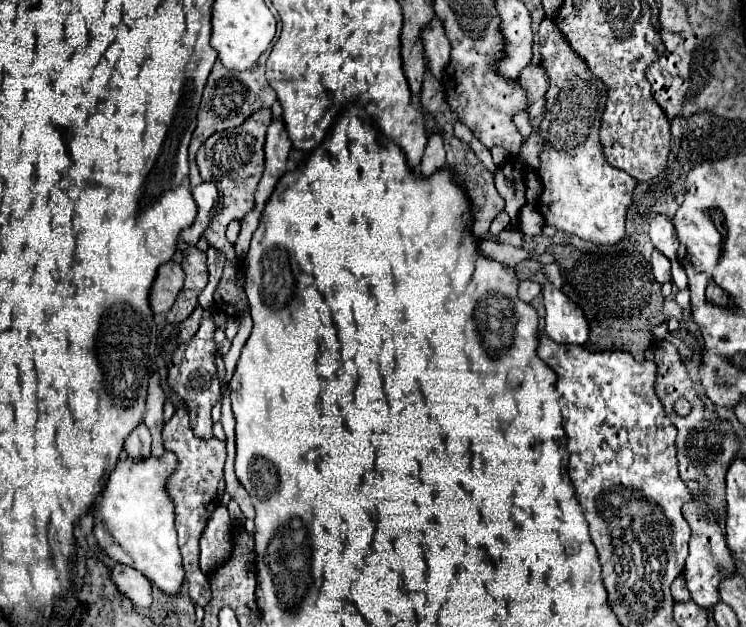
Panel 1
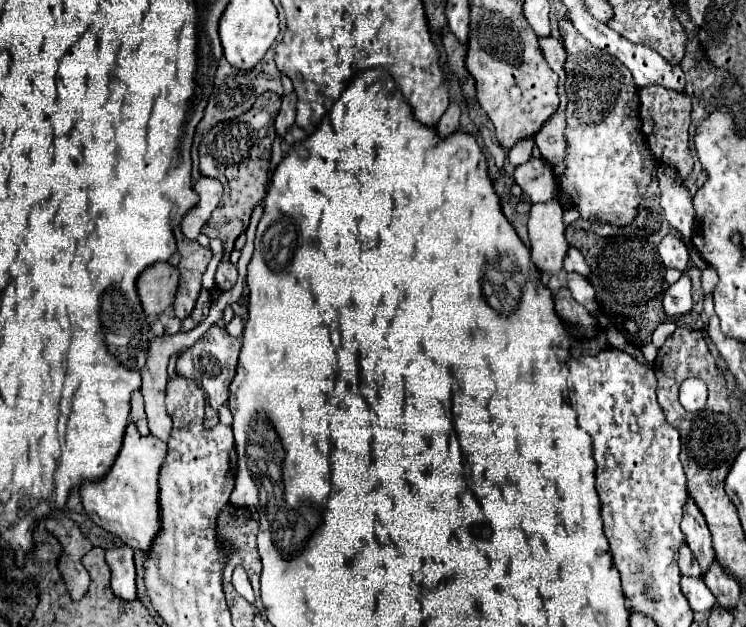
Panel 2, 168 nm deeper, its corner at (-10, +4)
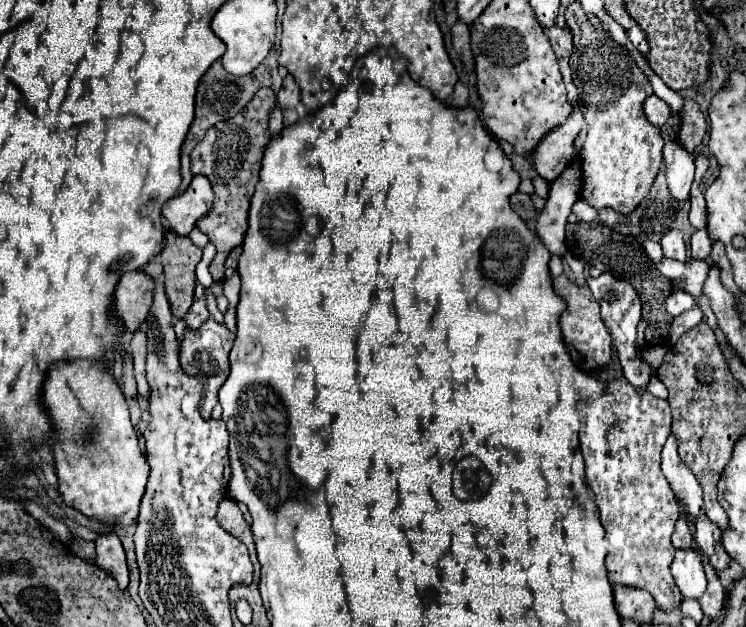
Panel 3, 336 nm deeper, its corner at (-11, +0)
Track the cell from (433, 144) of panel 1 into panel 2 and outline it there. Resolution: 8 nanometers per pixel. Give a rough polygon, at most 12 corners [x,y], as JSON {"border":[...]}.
{"border":[[451,102],[437,124],[441,136],[459,126],[459,104]]}

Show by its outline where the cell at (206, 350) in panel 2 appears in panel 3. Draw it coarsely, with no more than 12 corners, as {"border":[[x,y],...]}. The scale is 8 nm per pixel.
{"border":[[210,318],[188,328],[180,366],[204,386],[210,420],[230,372],[234,334]]}

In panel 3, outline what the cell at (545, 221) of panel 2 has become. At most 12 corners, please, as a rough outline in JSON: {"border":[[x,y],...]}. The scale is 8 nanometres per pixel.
{"border":[[574,162],[550,184],[536,234],[552,256],[566,254],[564,226],[580,198]]}

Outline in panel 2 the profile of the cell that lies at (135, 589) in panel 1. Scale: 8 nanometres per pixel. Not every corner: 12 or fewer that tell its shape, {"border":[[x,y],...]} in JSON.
{"border":[[105,550],[111,588],[123,600],[135,594],[133,550]]}

